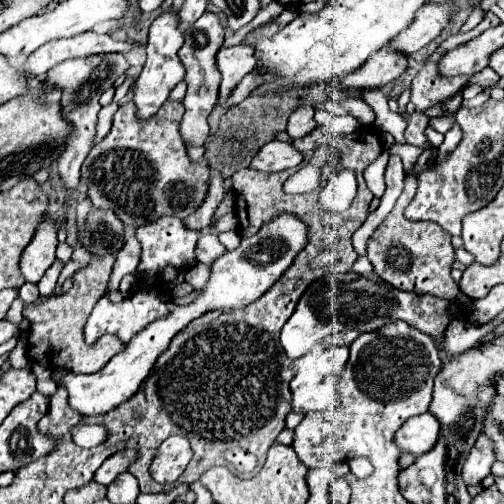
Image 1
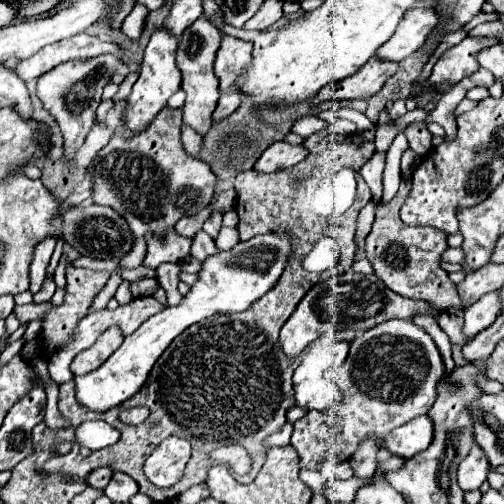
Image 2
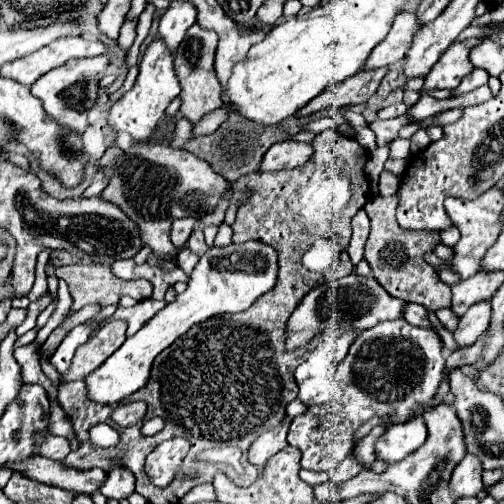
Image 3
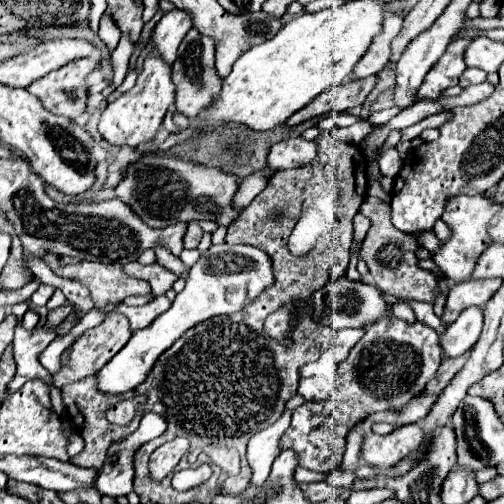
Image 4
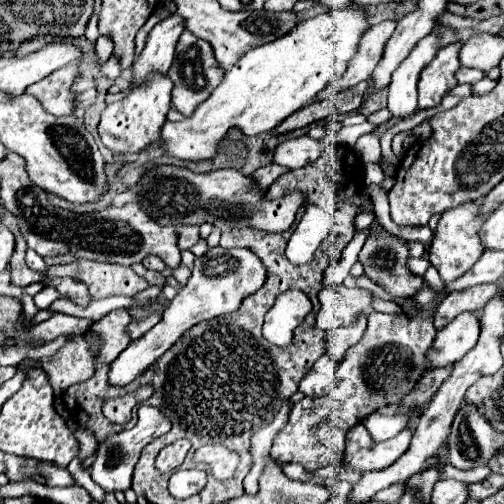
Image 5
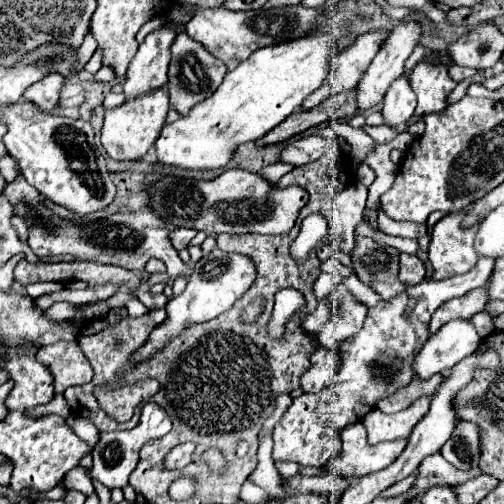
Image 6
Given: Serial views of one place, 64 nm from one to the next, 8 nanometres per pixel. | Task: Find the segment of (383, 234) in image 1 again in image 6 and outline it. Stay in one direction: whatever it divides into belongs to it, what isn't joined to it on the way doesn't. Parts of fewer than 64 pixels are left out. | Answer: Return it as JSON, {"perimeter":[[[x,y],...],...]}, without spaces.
{"perimeter":[[[364,240],[352,252],[352,266],[358,278],[372,286],[384,300],[406,292],[406,284],[400,282],[400,252],[394,248],[380,248],[372,240]]]}

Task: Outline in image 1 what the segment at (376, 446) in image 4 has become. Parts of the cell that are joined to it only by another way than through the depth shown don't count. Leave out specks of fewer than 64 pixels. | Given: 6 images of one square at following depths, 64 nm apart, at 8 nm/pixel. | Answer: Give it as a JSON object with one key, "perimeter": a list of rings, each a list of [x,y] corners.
{"perimeter":[[[424,412],[418,416],[412,416],[406,420],[396,432],[396,444],[400,444],[400,450],[412,452],[412,454],[426,454],[430,452],[438,438],[440,438],[440,422],[434,414]]]}

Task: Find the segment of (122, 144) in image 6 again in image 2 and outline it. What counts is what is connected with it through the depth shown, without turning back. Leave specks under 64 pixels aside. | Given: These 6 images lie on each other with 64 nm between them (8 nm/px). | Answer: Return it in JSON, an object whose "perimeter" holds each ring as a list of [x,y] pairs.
{"perimeter":[[[160,26],[152,32],[150,42],[144,50],[144,62],[140,66],[140,76],[130,92],[130,96],[126,98],[128,106],[126,106],[126,124],[132,130],[142,130],[144,126],[148,126],[156,114],[166,106],[168,98],[180,88],[182,82],[182,74],[176,68],[176,50],[180,46],[180,40],[176,36],[172,36],[168,32],[168,28]]]}

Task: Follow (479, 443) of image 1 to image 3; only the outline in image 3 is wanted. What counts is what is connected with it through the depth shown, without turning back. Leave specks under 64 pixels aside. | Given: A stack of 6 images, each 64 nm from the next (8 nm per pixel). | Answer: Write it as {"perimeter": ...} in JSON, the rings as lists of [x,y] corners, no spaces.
{"perimeter":[[[468,454],[452,472],[452,496],[474,496],[484,488],[482,482],[482,462],[478,456]]]}

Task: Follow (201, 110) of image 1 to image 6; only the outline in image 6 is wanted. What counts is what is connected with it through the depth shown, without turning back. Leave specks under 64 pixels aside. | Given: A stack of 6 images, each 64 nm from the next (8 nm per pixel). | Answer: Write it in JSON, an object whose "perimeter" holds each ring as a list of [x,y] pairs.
{"perimeter":[[[178,34],[176,44],[172,44],[172,64],[168,70],[168,90],[170,90],[170,104],[176,112],[182,116],[190,112],[192,106],[196,106],[200,100],[206,100],[212,96],[212,92],[222,84],[226,66],[216,60],[200,42],[190,38],[188,34]]]}

